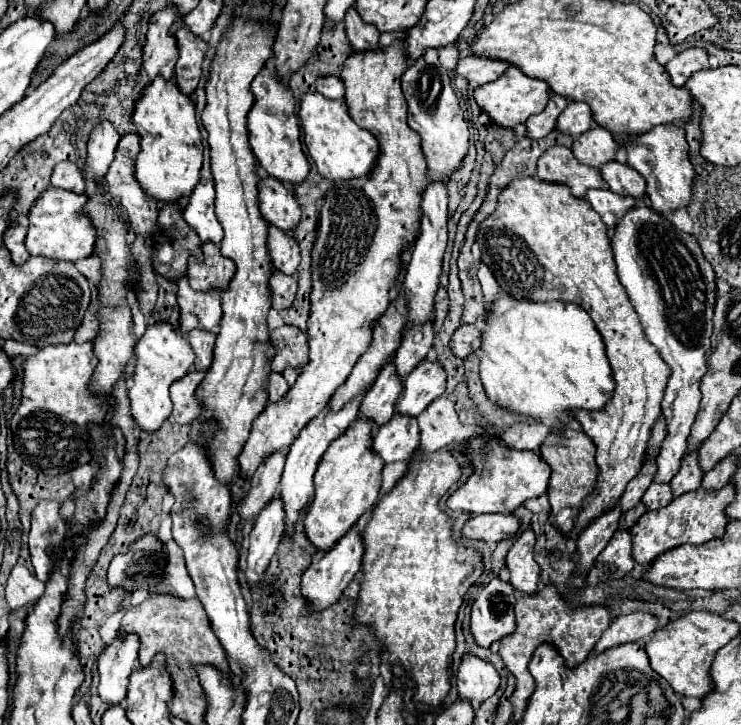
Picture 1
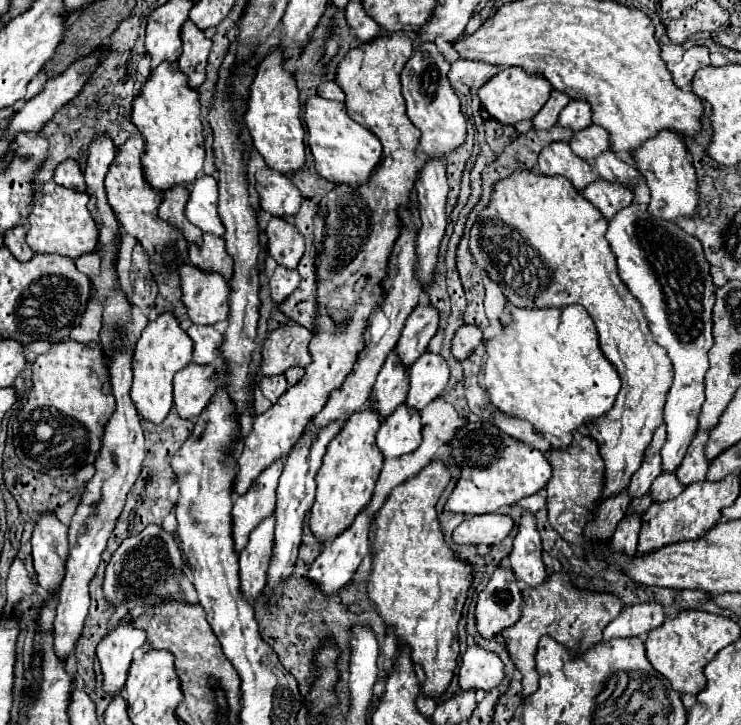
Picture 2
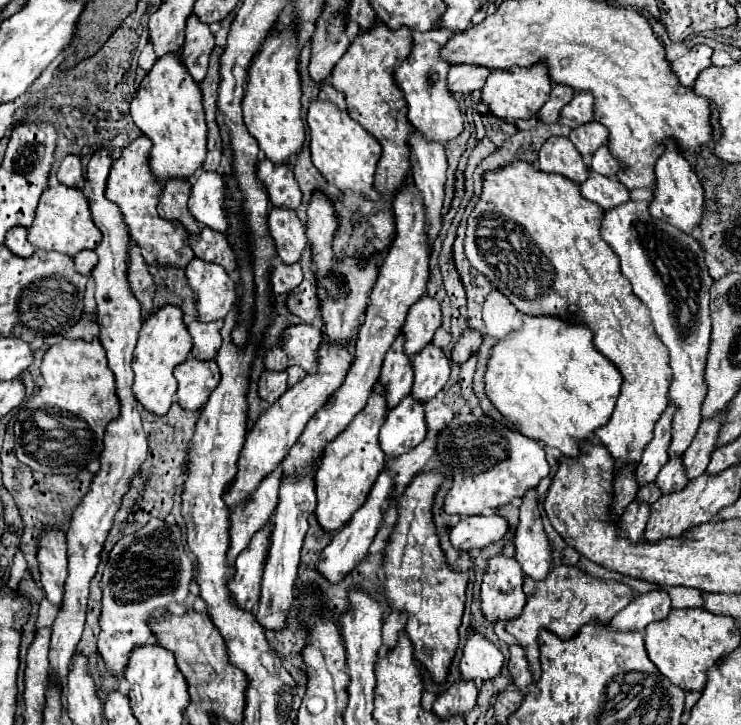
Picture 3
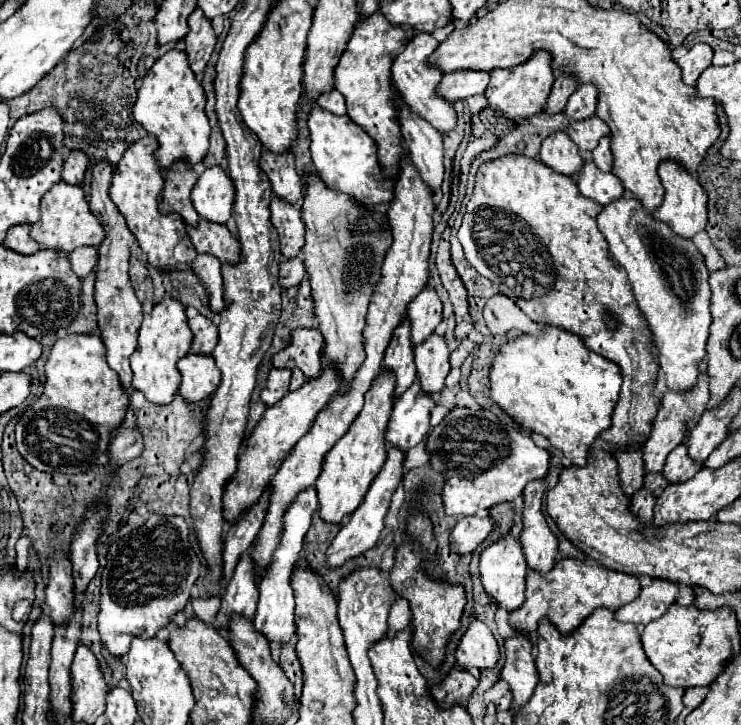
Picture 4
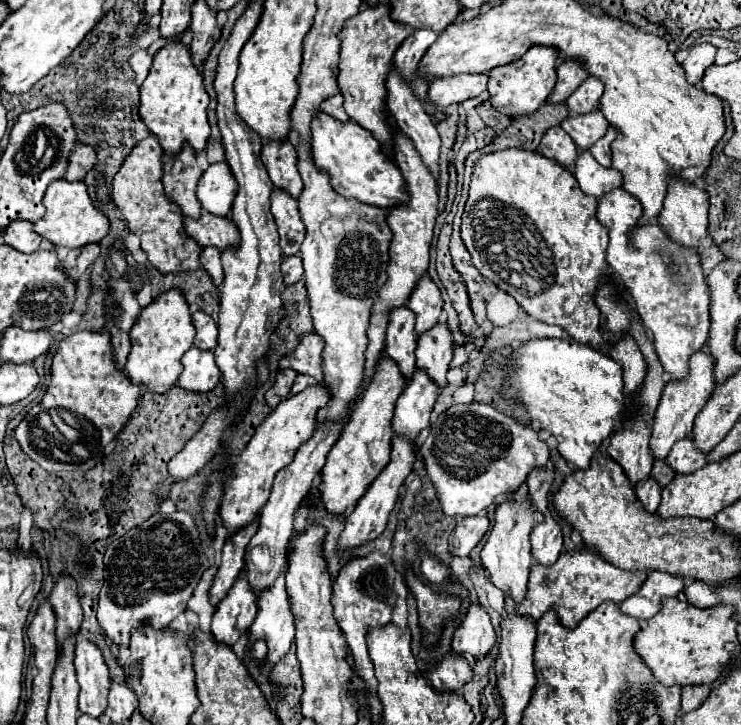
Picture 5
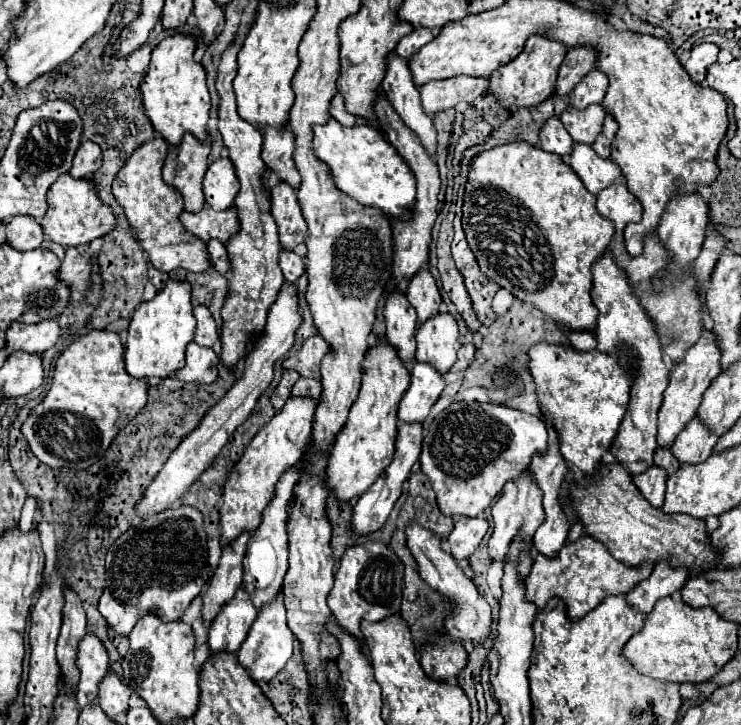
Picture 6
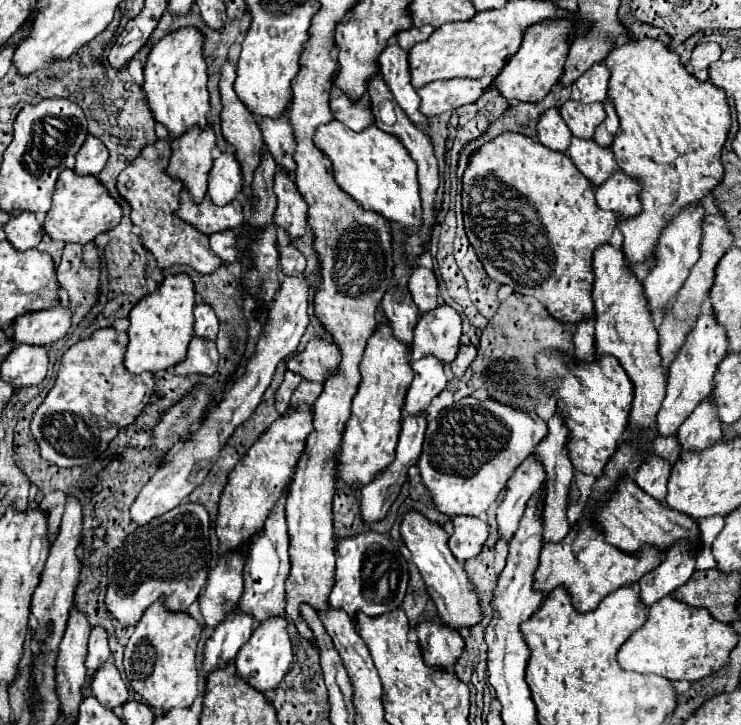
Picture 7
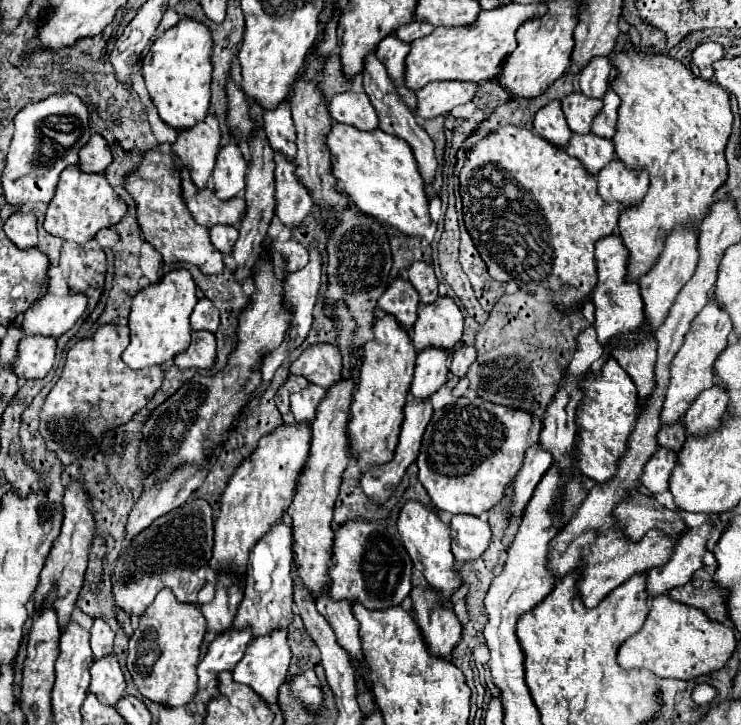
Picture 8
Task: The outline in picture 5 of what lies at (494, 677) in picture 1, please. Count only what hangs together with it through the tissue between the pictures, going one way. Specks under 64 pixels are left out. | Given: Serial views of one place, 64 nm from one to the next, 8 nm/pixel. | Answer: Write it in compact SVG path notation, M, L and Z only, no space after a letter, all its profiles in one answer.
M470 604L462 626L454 632L452 652L460 656L472 656L474 660L482 660L488 656L490 648L496 642L496 632L490 624L490 616L480 604Z

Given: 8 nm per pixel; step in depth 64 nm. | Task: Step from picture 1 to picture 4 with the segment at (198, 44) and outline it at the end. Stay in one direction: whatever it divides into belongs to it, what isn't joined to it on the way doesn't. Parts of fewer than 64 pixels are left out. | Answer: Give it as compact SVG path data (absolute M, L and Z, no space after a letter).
M198 8L190 14L188 18L188 34L186 34L186 54L188 54L188 64L192 68L192 72L200 78L204 74L204 68L210 60L210 54L214 50L216 44L216 34L214 28L210 24L210 20L206 20L202 16L202 12L198 12Z

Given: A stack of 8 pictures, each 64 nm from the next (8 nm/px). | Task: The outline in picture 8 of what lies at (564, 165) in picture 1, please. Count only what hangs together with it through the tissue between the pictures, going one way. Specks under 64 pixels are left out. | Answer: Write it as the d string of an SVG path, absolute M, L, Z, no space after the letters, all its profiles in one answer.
M550 102L546 108L540 108L534 118L534 134L548 140L558 148L566 148L572 132L566 128L566 118L562 116L560 102Z

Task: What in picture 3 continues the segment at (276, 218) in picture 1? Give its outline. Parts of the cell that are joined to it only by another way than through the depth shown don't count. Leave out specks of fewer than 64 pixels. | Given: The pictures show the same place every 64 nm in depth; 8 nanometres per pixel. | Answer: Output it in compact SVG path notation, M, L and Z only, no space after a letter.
M264 160L258 166L256 178L266 188L272 208L296 210L300 206L302 192L300 192L298 182L294 180L294 174L292 174L292 170L288 166L270 164L270 160Z

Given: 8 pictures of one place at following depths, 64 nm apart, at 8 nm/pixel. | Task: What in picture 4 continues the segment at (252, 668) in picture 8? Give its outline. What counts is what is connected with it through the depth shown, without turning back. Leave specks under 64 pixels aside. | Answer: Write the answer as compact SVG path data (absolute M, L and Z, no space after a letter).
M308 486L302 492L298 492L298 496L292 500L292 504L286 508L284 516L282 516L282 536L280 536L280 544L272 554L272 560L266 568L266 574L260 578L258 590L260 590L260 600L258 600L258 610L254 616L254 626L272 642L278 644L286 644L286 640L290 640L290 636L296 632L294 626L294 592L290 586L290 578L294 574L294 568L298 564L298 556L302 552L304 546L304 536L310 528L310 518L314 514L314 510L318 508L318 498L316 498L316 488Z

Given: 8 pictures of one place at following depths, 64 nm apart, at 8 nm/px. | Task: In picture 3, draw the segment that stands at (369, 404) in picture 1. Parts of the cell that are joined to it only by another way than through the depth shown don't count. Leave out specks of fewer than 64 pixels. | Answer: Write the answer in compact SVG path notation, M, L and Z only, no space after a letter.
M400 334L400 338L392 344L390 352L386 354L382 372L380 372L380 384L384 388L384 398L386 398L388 410L398 406L400 400L410 394L412 378L414 378L412 364L410 364L410 358L404 356L402 334Z

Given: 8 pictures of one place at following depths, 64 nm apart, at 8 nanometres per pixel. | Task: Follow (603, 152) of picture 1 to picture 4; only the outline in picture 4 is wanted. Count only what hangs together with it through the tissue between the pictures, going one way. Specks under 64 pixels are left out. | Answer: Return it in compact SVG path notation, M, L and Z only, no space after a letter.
M596 116L588 118L588 120L578 120L578 124L570 124L566 134L570 136L570 140L580 148L580 150L594 150L600 142L600 138L608 136L610 130L606 128L606 124L602 120L598 120Z

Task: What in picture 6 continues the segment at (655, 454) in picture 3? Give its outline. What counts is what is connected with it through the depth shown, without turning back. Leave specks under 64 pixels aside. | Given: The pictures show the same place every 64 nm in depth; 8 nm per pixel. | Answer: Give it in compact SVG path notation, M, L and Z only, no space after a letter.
M702 330L702 336L700 336L698 344L688 348L682 364L674 366L674 370L670 374L668 388L664 390L664 400L662 400L662 406L658 410L658 434L656 434L658 448L668 448L674 442L674 438L682 432L682 428L696 416L696 410L702 402L702 396L704 396L706 388L712 384L712 380L718 374L720 374L718 344L714 344L712 332Z

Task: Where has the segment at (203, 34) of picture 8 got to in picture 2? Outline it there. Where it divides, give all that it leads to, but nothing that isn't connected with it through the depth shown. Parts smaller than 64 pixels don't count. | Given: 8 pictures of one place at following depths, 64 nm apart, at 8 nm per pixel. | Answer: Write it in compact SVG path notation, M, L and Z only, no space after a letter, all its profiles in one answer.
M172 64L154 70L132 104L132 124L146 140L140 166L150 188L158 192L174 186L186 188L198 178L204 164L204 136L198 94L186 84L186 74L176 72Z

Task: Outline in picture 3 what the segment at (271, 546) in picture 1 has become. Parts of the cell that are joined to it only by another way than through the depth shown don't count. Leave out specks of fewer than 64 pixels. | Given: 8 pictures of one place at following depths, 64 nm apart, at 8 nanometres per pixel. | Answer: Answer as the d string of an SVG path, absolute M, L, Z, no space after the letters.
M270 522L264 524L250 540L248 548L240 552L236 558L236 576L230 582L230 590L234 602L242 608L254 610L260 600L260 584L262 584L262 568L270 548Z

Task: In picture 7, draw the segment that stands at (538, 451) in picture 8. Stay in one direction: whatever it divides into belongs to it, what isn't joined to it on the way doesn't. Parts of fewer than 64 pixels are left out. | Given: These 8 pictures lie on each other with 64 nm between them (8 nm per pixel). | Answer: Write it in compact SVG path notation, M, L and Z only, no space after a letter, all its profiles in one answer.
M532 454L526 458L526 462L522 462L522 466L506 484L506 496L496 510L498 540L512 538L528 500L536 494L542 494L542 484L544 484L542 464L538 464L538 460L534 460Z

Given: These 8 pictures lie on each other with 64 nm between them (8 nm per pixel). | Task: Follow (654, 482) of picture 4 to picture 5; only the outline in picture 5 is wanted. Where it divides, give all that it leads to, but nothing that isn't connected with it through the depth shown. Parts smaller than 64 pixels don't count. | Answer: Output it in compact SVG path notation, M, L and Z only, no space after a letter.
M660 460L660 462L654 462L654 468L650 472L650 478L654 478L664 488L674 478L674 472L670 472L670 466L666 466L664 460Z

